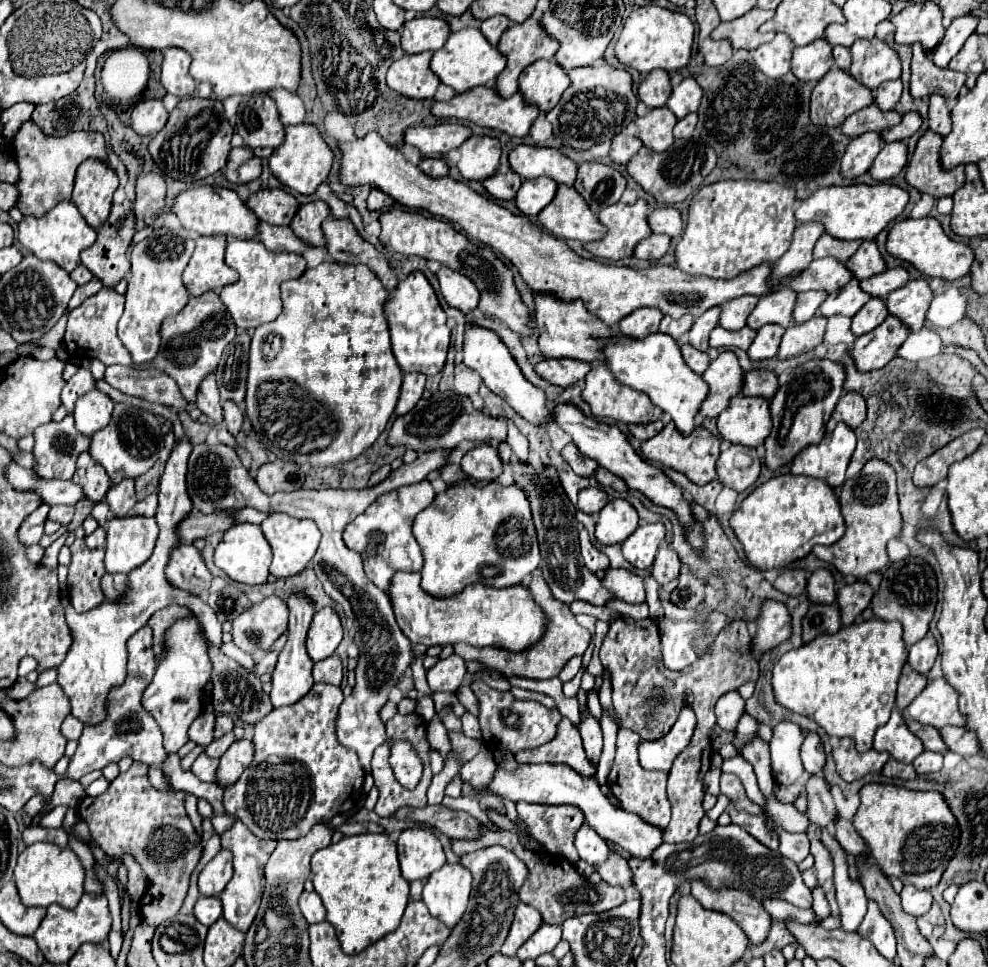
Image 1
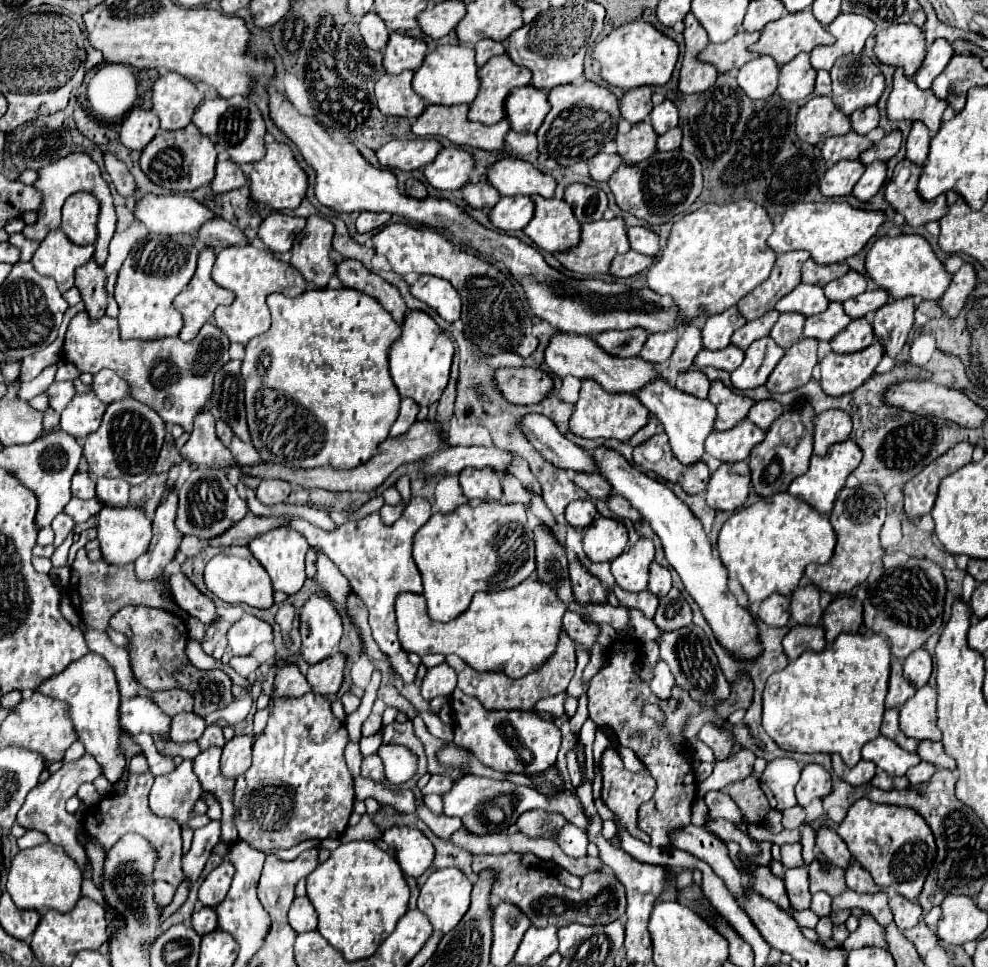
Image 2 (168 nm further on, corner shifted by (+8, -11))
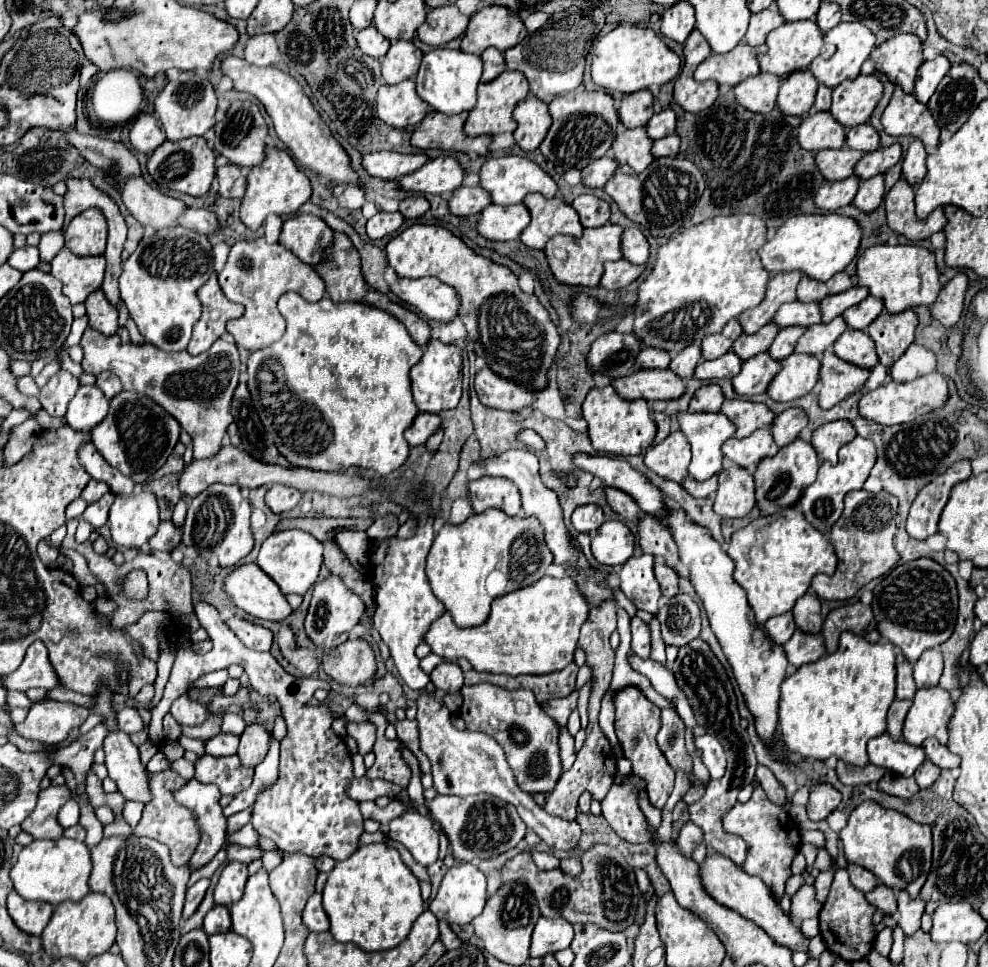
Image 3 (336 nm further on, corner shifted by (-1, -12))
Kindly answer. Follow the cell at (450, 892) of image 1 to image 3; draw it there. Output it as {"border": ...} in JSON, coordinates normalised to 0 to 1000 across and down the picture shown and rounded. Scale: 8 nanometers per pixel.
{"border":[[[460,895],[449,905],[433,940],[447,952],[472,959],[492,936],[492,907],[482,895]]]}

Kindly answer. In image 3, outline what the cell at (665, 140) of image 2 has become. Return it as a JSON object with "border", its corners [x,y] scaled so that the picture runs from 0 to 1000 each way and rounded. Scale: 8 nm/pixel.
{"border":[[[684,138],[662,146],[662,162],[684,162],[686,156],[688,156],[688,142]]]}

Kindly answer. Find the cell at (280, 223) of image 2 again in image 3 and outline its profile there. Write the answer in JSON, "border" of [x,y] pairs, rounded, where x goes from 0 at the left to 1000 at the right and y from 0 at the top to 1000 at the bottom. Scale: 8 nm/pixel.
{"border":[[[298,222],[287,229],[281,251],[308,272],[320,274],[326,268],[326,257],[336,251],[336,237],[320,222]]]}

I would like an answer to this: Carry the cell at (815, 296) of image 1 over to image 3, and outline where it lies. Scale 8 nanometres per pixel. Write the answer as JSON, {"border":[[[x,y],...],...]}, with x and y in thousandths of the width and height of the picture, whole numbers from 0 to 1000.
{"border":[[[794,338],[787,342],[783,355],[779,357],[779,367],[783,371],[796,371],[800,365],[804,365],[804,357],[814,344],[814,338]]]}

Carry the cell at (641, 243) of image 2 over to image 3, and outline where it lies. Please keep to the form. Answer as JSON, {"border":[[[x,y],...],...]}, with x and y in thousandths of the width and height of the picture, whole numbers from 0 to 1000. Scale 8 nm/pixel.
{"border":[[[646,235],[632,239],[630,243],[630,262],[632,268],[640,272],[654,272],[658,266],[658,251]]]}

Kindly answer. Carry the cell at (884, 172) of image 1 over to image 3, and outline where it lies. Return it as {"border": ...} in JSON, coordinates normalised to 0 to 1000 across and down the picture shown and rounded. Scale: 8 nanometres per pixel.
{"border":[[[887,181],[881,183],[879,187],[874,187],[864,204],[864,212],[877,220],[885,218],[895,204],[895,181]]]}

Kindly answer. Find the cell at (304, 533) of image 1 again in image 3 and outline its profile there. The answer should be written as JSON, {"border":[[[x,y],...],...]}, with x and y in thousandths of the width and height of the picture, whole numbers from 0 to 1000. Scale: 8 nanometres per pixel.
{"border":[[[302,547],[281,549],[281,551],[275,551],[265,562],[259,582],[267,593],[271,593],[281,603],[287,615],[291,613],[308,615],[322,599],[322,590],[326,584],[326,568],[328,568],[328,562],[322,562],[322,557],[318,557],[310,549],[302,549]]]}

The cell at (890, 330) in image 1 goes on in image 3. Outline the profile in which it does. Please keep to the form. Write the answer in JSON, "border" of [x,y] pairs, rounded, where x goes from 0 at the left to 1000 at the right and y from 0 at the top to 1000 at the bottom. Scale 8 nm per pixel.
{"border":[[[838,361],[834,365],[830,382],[830,392],[832,392],[832,402],[828,406],[830,421],[840,423],[858,408],[870,404],[879,394],[879,390],[881,384],[872,384],[872,380],[864,380],[862,375],[852,375],[844,367],[844,363]]]}

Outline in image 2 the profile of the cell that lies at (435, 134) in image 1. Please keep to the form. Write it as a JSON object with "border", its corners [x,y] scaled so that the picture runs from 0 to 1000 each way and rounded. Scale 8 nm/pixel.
{"border":[[[420,143],[420,145],[396,145],[386,151],[380,161],[386,172],[390,174],[404,174],[404,176],[422,176],[436,168],[446,149],[438,143]]]}

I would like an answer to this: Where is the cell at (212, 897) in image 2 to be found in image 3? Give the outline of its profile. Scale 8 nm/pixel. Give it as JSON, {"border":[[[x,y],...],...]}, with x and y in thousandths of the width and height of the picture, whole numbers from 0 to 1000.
{"border":[[[239,890],[231,892],[217,919],[217,934],[229,936],[229,938],[239,934],[247,923],[249,909],[251,909],[251,899],[247,892],[239,892]]]}

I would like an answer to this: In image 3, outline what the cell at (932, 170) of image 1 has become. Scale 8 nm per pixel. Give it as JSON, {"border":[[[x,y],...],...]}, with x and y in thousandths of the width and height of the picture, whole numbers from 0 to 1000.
{"border":[[[913,183],[897,202],[899,235],[905,241],[919,245],[921,249],[939,247],[943,241],[953,239],[957,233],[955,214],[945,216],[937,226],[929,226],[925,220],[925,193]]]}

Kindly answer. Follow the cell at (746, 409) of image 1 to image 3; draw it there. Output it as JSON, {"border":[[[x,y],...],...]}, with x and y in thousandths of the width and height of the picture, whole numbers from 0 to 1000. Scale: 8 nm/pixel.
{"border":[[[767,444],[761,450],[757,450],[755,454],[739,452],[731,460],[733,473],[739,475],[739,477],[743,477],[745,481],[757,485],[759,489],[763,489],[763,485],[769,479],[769,475],[785,471],[787,464],[789,462],[783,458],[783,454],[781,454],[781,450],[779,450],[777,444]]]}

